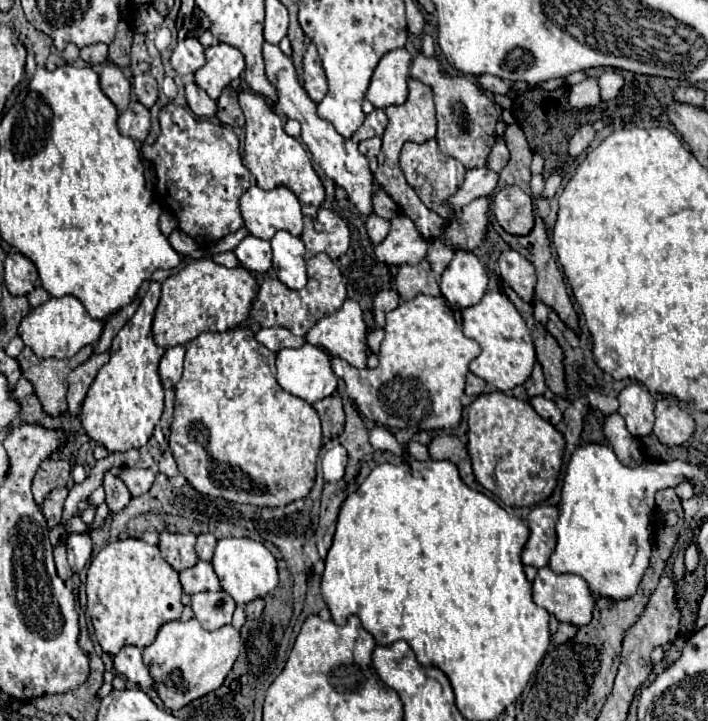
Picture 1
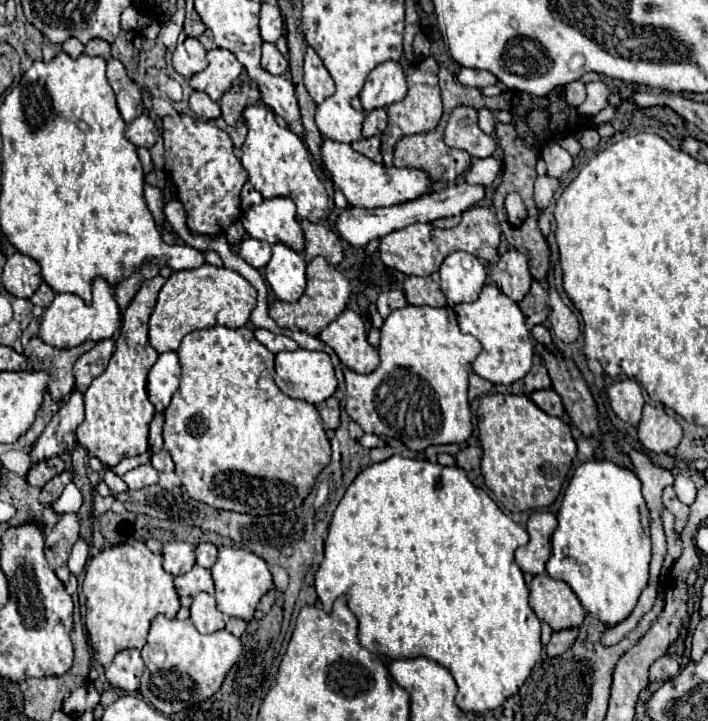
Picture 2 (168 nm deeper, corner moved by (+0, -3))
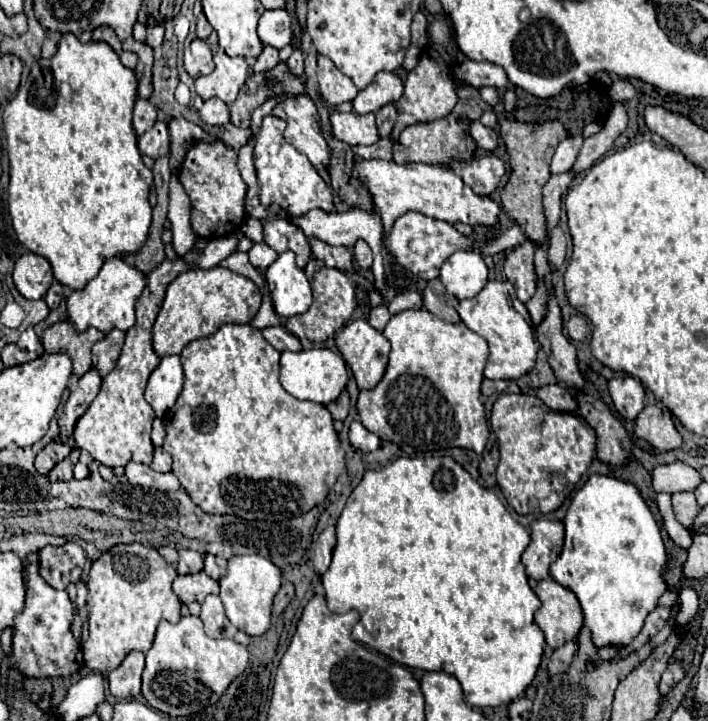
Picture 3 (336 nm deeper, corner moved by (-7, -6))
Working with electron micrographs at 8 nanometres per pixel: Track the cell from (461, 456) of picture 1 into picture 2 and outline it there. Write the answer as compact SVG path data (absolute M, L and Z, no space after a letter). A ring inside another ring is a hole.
M473 445L461 449L461 451L455 455L457 465L469 475L469 481L471 481L473 485L477 485L477 487L483 487L483 485L485 485L485 483L483 483L483 477L481 477L481 471L479 471L481 457L481 448Z

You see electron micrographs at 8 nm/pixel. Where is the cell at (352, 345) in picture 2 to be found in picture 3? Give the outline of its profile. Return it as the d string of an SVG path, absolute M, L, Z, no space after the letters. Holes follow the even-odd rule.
M366 320L348 322L336 334L336 346L350 366L358 388L372 390L386 370L390 342Z

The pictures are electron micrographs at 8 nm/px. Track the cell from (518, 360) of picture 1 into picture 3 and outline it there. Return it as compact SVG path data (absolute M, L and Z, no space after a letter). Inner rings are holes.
M488 280L486 286L474 298L460 300L458 314L462 322L476 334L480 334L488 346L488 364L484 376L490 380L518 380L534 368L538 344L526 306L516 298L514 286L508 280Z

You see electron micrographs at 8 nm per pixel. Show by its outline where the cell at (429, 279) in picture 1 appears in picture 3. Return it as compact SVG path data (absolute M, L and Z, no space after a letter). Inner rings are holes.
M438 278L428 282L428 286L426 286L426 290L424 290L424 306L426 306L432 314L436 314L438 318L442 318L442 320L446 320L446 322L454 322L454 324L460 322L460 316L458 316L458 312L456 312L458 300L456 300L454 296L446 294L446 290L444 290L444 286L440 284Z

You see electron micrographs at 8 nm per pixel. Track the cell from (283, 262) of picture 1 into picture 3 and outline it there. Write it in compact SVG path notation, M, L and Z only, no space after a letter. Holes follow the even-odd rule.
M292 252L280 254L278 260L274 260L268 266L264 280L268 284L272 306L278 316L290 318L304 314L310 308L312 304L310 282L304 270L296 266Z

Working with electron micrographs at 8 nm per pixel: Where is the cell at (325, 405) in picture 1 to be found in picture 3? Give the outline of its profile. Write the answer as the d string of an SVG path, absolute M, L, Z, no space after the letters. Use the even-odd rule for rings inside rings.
M344 390L344 392L334 400L334 402L326 404L326 408L330 410L330 414L332 414L332 418L334 418L334 420L344 420L344 418L348 416L348 408L350 408L348 392Z

